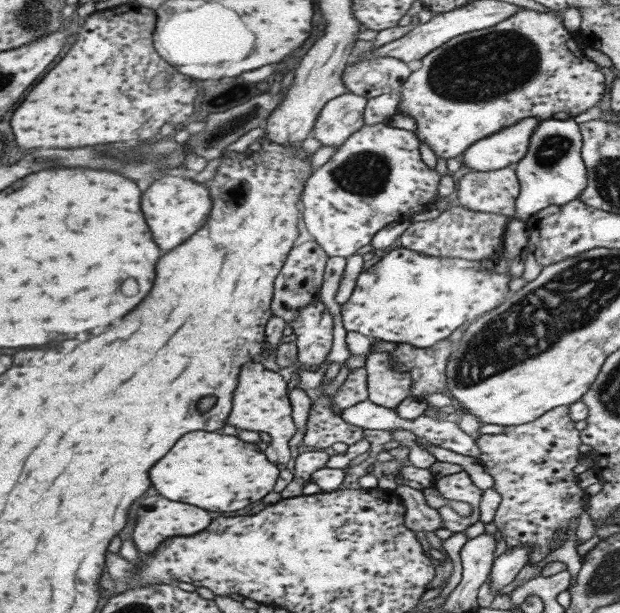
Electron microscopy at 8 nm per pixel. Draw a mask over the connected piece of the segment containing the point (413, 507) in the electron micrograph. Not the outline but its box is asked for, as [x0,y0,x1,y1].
[393,475,441,531]

